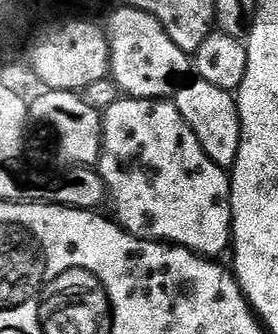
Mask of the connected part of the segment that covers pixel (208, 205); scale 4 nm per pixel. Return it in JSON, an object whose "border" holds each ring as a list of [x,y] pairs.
{"border":[[[121,96],[110,108],[102,112],[104,135],[101,137],[101,152],[98,163],[98,173],[102,181],[107,197],[110,199],[110,206],[116,209],[114,220],[123,230],[130,232],[139,238],[149,238],[151,242],[162,242],[173,246],[181,246],[187,250],[193,250],[209,260],[215,259],[216,254],[220,254],[229,249],[232,241],[232,180],[229,171],[223,166],[214,164],[206,152],[202,152],[202,144],[198,144],[198,136],[190,132],[190,124],[182,120],[182,112],[178,112],[175,101],[165,100],[162,98],[138,99],[127,96]]]}

